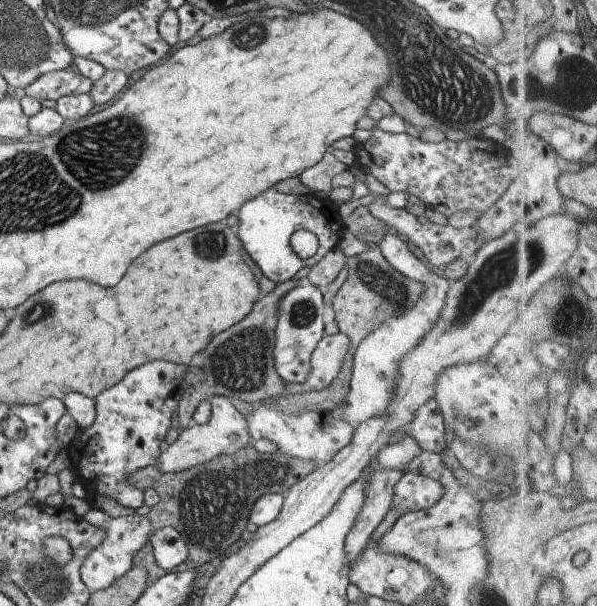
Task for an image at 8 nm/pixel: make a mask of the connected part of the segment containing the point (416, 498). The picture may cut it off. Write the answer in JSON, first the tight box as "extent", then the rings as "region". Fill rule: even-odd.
{"extent":[392,472,445,515],"region":[[[404,472],[393,489],[392,504],[402,515],[431,508],[440,501],[445,491],[437,479],[411,472]]]}

